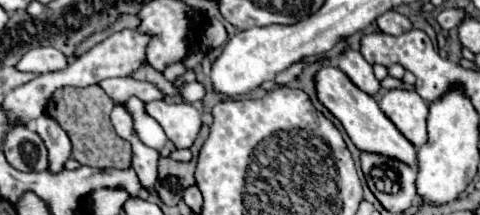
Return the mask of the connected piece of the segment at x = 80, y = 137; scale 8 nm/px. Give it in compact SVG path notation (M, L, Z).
M88 86L88 88L58 88L46 108L46 114L52 116L64 132L70 136L72 142L72 154L70 158L84 164L84 166L96 166L96 168L130 168L132 162L132 150L130 144L116 136L112 124L110 124L110 110L114 102L106 96L106 92L100 86Z

